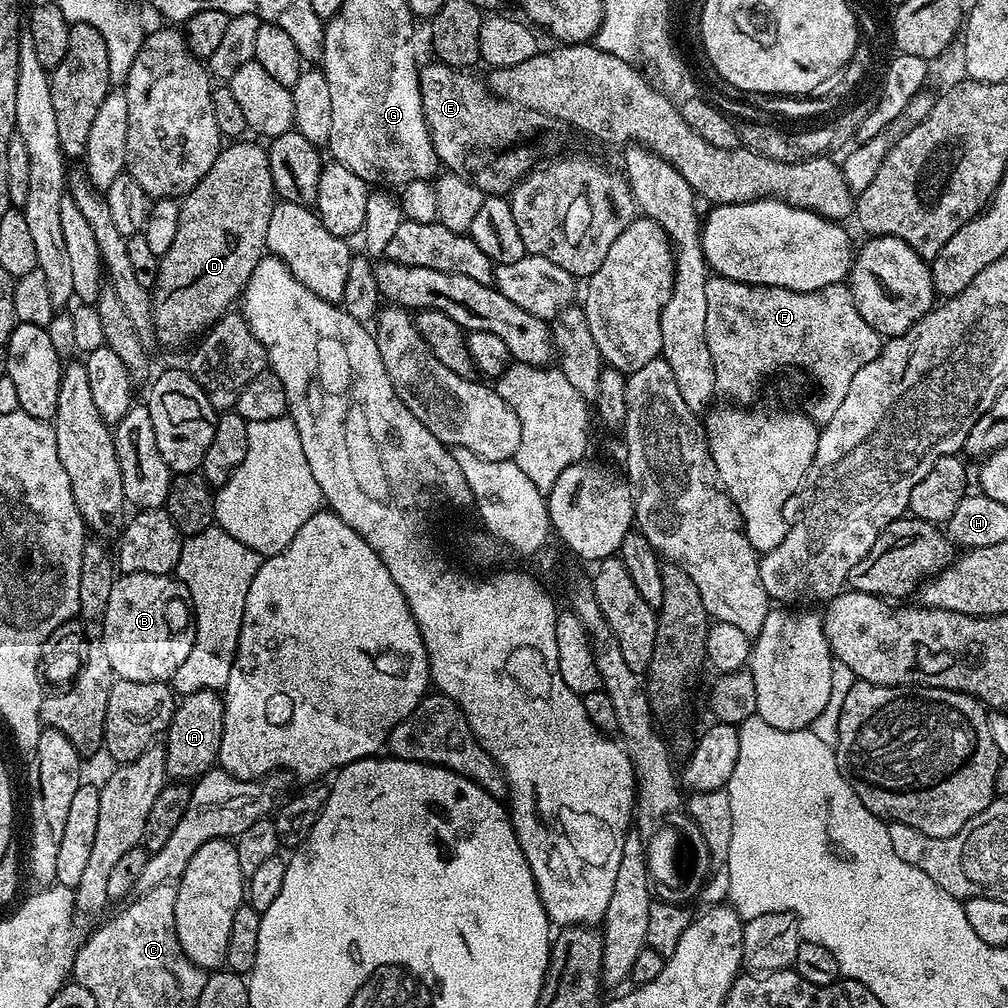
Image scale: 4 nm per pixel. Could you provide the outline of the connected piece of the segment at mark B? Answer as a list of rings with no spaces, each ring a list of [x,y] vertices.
[[[117,575],[102,621],[102,647],[114,674],[130,682],[168,682],[194,646],[196,618],[190,590],[175,575]]]

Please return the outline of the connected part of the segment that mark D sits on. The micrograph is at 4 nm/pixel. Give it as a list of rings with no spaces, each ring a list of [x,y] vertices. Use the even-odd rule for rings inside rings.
[[[240,138],[235,142],[229,143],[229,146],[221,147],[218,158],[214,158],[214,166],[210,166],[210,170],[206,170],[206,178],[202,178],[202,182],[198,182],[198,186],[194,186],[183,197],[180,204],[180,217],[178,218],[178,234],[174,234],[174,243],[170,246],[170,250],[165,256],[160,257],[160,269],[158,270],[156,285],[152,292],[152,325],[156,328],[156,339],[162,345],[164,344],[184,344],[191,336],[199,337],[212,327],[208,318],[221,320],[227,316],[232,304],[241,299],[244,295],[244,288],[250,282],[250,274],[254,270],[254,266],[258,266],[258,262],[266,255],[268,243],[266,242],[266,226],[270,226],[270,214],[272,207],[278,202],[276,191],[274,190],[274,182],[270,178],[270,158],[268,157],[268,149],[263,143],[251,144],[248,138]]]

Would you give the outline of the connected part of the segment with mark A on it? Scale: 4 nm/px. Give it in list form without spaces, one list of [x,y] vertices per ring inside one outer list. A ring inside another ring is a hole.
[[[198,690],[177,703],[162,740],[164,770],[173,781],[192,782],[213,771],[220,758],[224,719],[224,697],[219,691]]]

